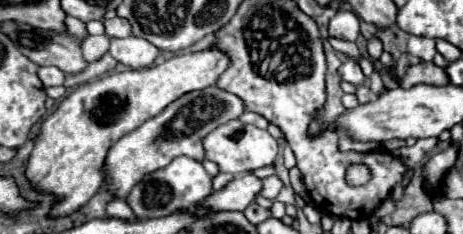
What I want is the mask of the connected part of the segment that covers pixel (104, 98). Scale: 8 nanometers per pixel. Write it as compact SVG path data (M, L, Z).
M206 48L200 52L176 54L158 66L126 70L86 82L66 96L56 112L44 120L26 170L26 176L36 188L52 192L60 198L52 210L52 216L76 212L102 188L106 180L104 162L112 144L136 130L148 118L158 116L182 94L216 84L228 66L230 56L226 52L220 48Z

